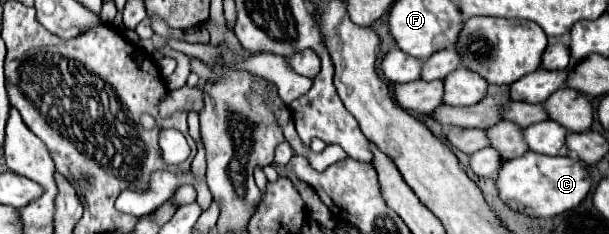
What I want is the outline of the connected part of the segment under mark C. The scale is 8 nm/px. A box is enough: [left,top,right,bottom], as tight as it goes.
[496,152,592,218]

